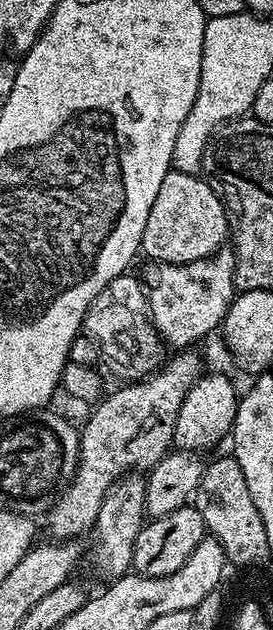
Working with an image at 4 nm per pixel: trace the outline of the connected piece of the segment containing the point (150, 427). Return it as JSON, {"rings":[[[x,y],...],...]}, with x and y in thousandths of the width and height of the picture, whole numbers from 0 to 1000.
{"rings":[[[670,556],[641,568],[623,568],[593,579],[582,589],[571,589],[557,595],[542,595],[535,603],[495,603],[476,610],[451,610],[440,619],[421,619],[407,627],[381,630],[374,637],[344,646],[348,651],[319,663],[319,671],[297,676],[297,687],[289,692],[289,741],[275,744],[275,757],[245,767],[238,776],[205,789],[194,802],[168,811],[165,824],[172,822],[172,835],[187,840],[183,852],[201,857],[275,857],[293,851],[286,848],[315,849],[322,843],[344,837],[348,827],[355,825],[355,813],[370,813],[370,800],[385,794],[385,787],[399,781],[399,775],[429,763],[429,760],[447,759],[451,754],[484,749],[538,749],[549,748],[557,740],[575,738],[586,730],[608,724],[612,719],[630,713],[634,703],[641,700],[641,681],[648,679],[648,654],[663,654],[663,641],[670,640],[670,630],[692,622],[692,616],[725,602],[744,590],[736,584],[736,571],[714,562],[718,557],[707,556]]]}

